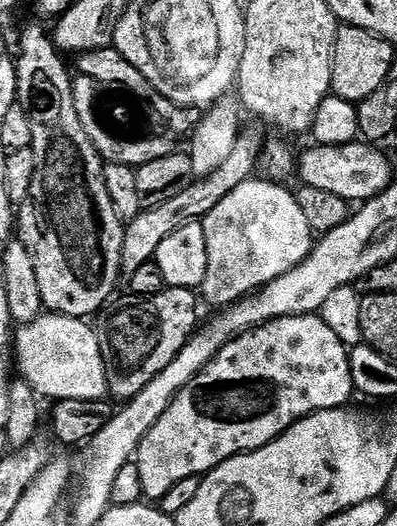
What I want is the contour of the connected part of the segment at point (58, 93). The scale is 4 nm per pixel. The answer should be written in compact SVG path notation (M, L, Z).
M41 22L30 23L22 31L22 56L16 59L18 78L17 106L28 113L32 121L30 148L36 157L36 177L32 177L29 205L21 208L16 223L22 229L20 242L28 249L32 265L36 269L36 282L40 284L42 306L55 315L71 315L74 319L86 319L94 315L110 299L118 279L122 275L120 249L126 232L124 221L108 197L108 185L104 185L104 160L92 145L74 104L72 71L66 68L63 56L54 45L51 32L41 27Z

